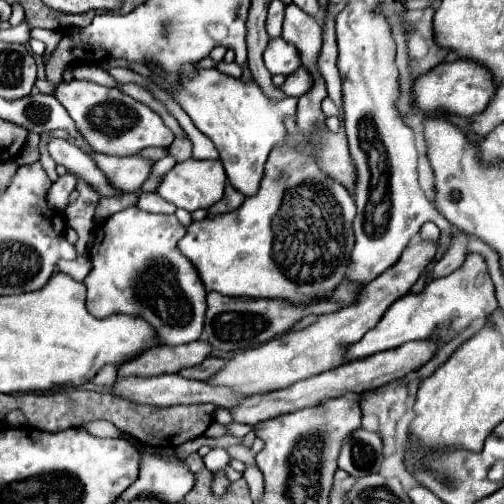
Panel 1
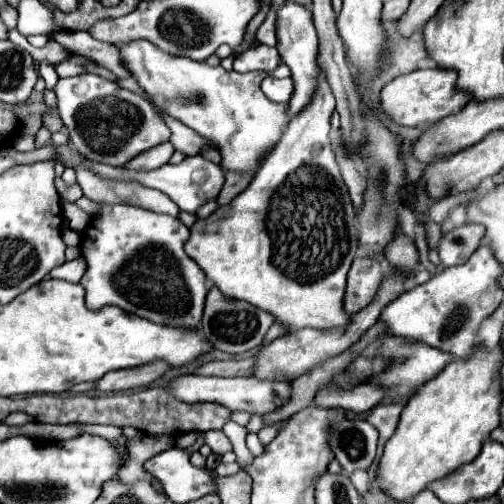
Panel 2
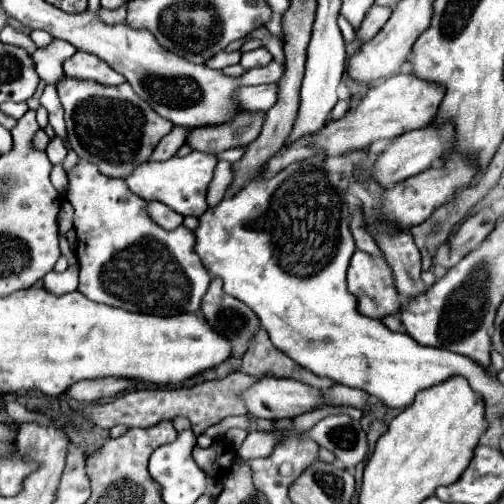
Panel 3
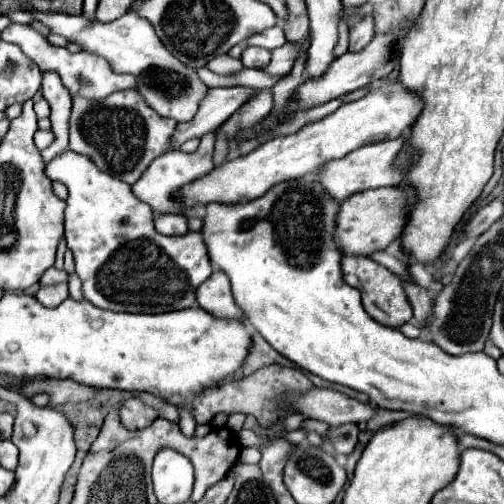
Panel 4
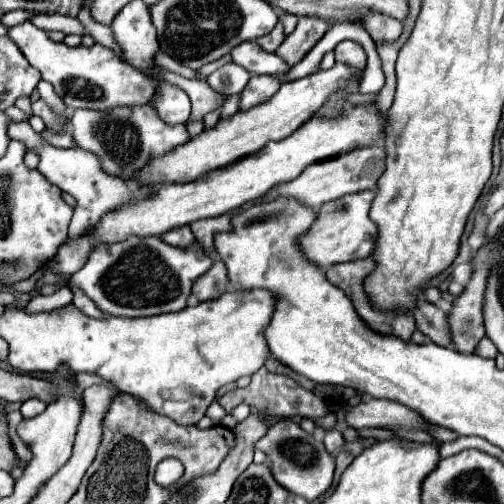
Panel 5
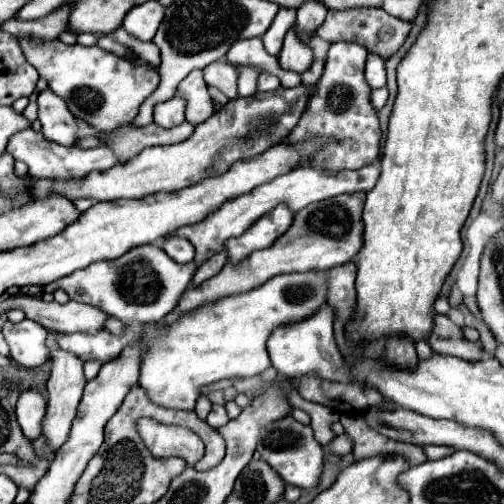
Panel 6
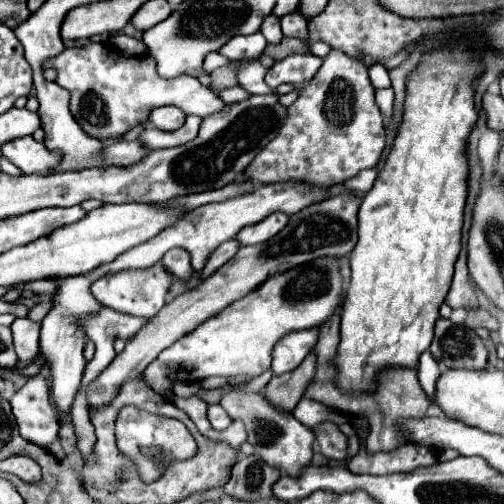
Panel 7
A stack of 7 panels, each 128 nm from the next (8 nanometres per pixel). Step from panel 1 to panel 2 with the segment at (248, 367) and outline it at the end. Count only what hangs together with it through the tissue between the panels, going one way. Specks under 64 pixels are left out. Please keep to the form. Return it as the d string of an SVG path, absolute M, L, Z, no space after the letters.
M388 272L384 284L380 286L380 292L376 294L376 300L372 300L372 304L368 304L368 308L360 310L356 316L350 316L352 322L348 328L336 328L336 330L314 330L314 328L304 328L304 330L296 330L290 336L282 336L276 338L272 344L268 344L266 348L260 350L258 360L256 360L256 372L254 376L260 380L294 380L300 374L308 372L312 366L316 366L318 362L324 362L332 356L342 354L344 350L348 350L354 342L360 340L360 336L378 320L382 308L394 300L396 292L404 290L404 276L402 274L394 274Z

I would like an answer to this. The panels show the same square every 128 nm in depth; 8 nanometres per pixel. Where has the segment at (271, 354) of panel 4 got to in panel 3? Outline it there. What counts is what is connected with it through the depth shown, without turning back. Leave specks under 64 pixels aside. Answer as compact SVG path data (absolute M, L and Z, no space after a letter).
M260 328L250 344L246 354L242 356L242 372L250 374L250 376L282 376L282 378L296 378L300 382L306 382L314 388L320 390L328 390L334 382L328 378L320 378L308 370L304 370L300 364L296 364L294 360L290 360L286 354L282 354L268 338L268 334Z

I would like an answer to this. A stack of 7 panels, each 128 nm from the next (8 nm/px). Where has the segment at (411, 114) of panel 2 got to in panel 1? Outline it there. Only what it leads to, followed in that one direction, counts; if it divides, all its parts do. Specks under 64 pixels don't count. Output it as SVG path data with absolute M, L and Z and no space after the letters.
M454 60L454 62L442 62L424 76L416 78L412 86L412 98L414 106L422 112L448 112L458 114L464 118L478 116L482 108L488 106L490 96L496 92L496 86L492 84L492 78L488 72L472 62L472 60Z

